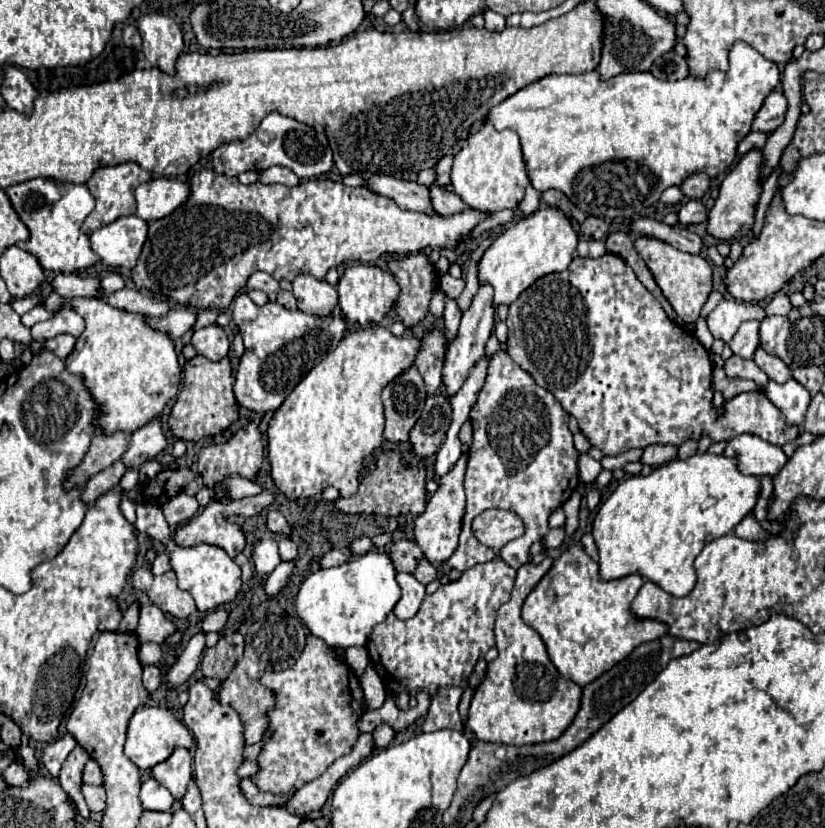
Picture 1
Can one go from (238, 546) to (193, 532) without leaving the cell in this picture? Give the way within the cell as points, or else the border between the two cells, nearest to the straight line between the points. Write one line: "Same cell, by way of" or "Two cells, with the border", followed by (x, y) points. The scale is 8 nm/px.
Same cell, by way of (234, 537)

